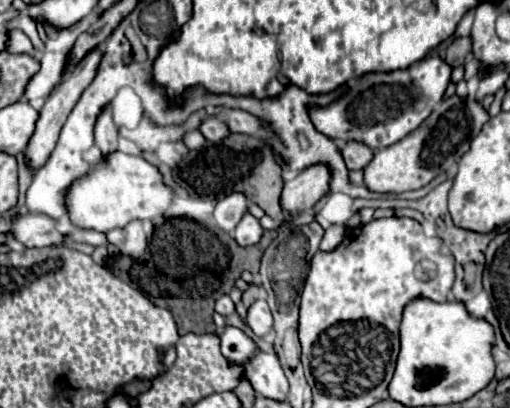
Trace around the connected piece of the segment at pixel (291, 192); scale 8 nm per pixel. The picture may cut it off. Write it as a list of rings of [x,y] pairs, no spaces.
[[[316,164],[302,170],[294,180],[286,182],[282,188],[282,210],[286,214],[310,212],[312,206],[328,192],[328,182],[330,172],[324,164]]]

